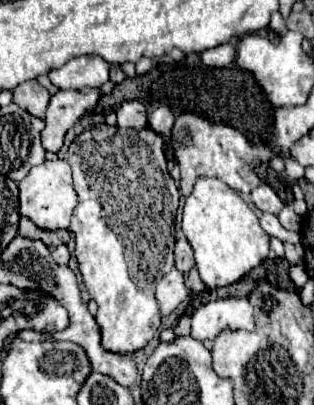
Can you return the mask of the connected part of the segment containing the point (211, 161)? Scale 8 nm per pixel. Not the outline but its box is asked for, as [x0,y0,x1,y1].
[171,113,273,197]

